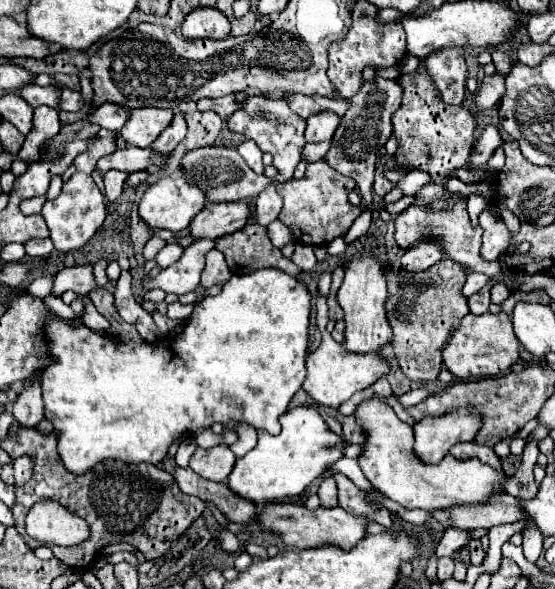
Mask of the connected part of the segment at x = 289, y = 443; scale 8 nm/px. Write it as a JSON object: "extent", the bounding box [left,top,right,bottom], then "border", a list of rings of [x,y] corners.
{"extent":[228,408,346,504],"border":[[[292,408],[280,416],[280,424],[282,432],[278,436],[264,430],[258,432],[258,444],[236,460],[234,470],[228,476],[228,488],[236,496],[242,496],[254,504],[270,504],[300,496],[316,476],[324,474],[330,464],[342,458],[342,448],[346,444],[332,430],[328,430],[316,408]]]}

